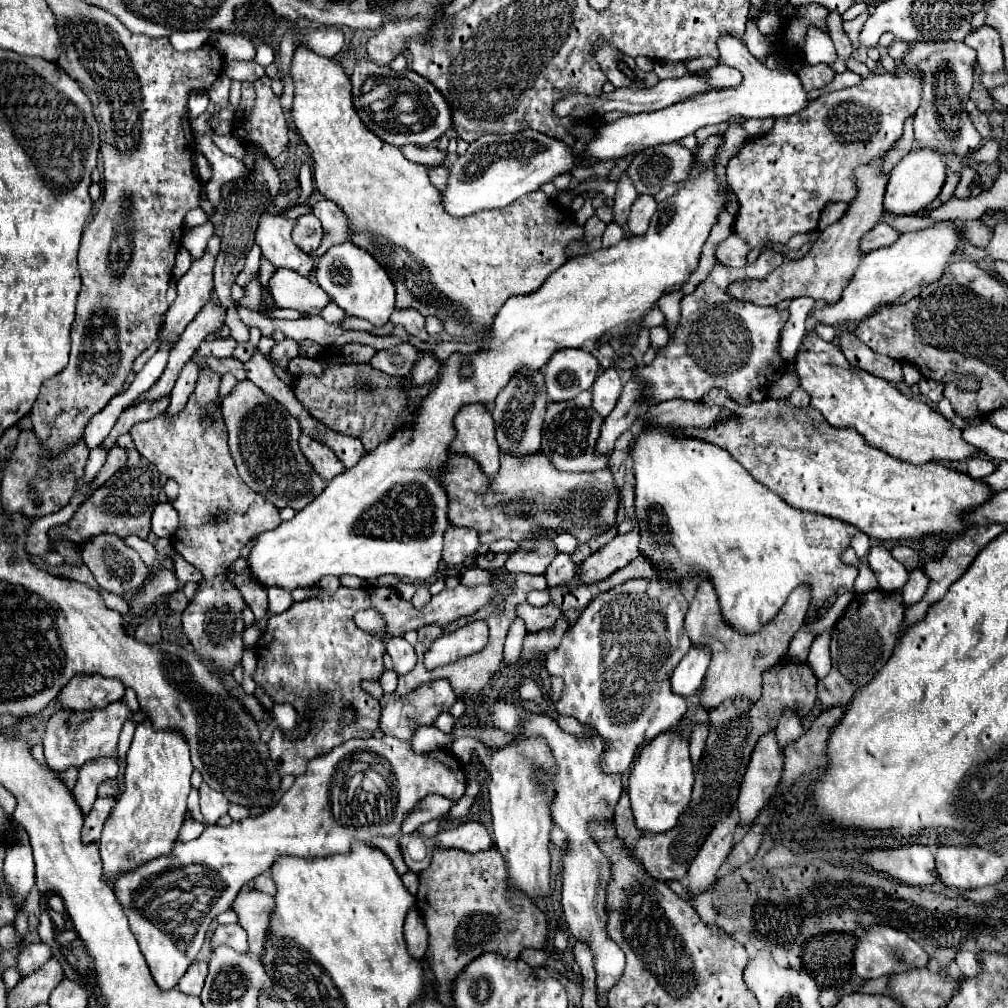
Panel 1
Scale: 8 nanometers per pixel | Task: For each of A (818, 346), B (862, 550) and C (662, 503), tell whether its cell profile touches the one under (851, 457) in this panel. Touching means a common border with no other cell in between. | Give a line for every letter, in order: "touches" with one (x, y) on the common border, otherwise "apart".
A: touches (869, 443)
B: touches (865, 534)
C: touches (764, 484)

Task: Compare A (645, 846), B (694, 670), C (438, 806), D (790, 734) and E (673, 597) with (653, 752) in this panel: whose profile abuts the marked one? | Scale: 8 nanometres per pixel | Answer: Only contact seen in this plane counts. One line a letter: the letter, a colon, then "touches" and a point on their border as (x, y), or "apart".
A: touches (678, 816)
B: apart
C: apart
D: apart
E: touches (655, 737)

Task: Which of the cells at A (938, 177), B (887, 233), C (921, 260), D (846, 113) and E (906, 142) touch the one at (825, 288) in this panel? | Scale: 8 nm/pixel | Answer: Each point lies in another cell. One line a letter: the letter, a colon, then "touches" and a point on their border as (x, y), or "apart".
A: touches (884, 192)
B: touches (862, 236)
C: touches (848, 282)
D: touches (857, 179)
E: touches (881, 168)

